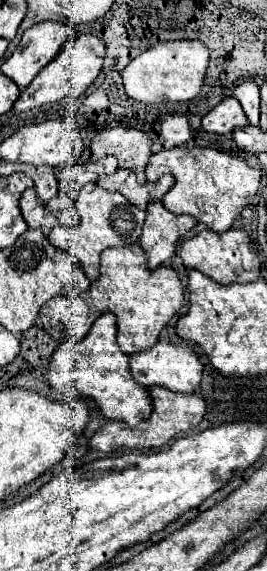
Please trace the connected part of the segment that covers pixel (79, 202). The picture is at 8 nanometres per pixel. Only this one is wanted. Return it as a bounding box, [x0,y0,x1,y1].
[48,183,144,281]

